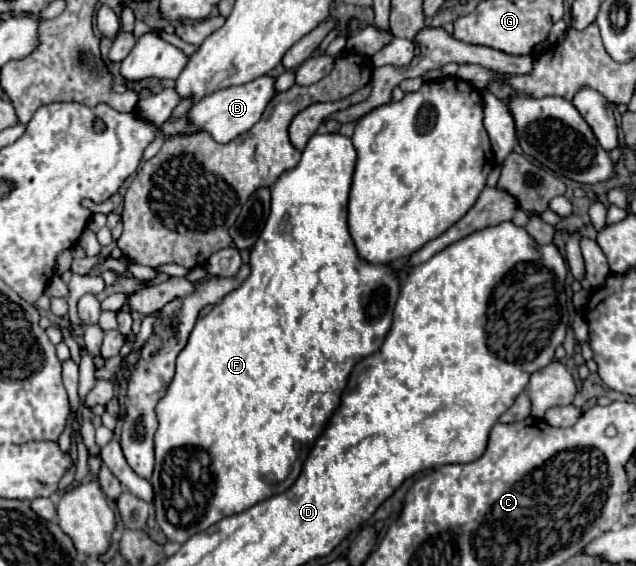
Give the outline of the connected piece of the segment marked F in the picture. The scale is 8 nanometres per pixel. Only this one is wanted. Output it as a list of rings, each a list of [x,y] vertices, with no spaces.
[[[314,134],[304,152],[302,160],[296,168],[286,170],[272,186],[272,210],[266,220],[266,226],[262,234],[258,236],[258,242],[254,244],[250,252],[250,276],[230,294],[226,294],[206,316],[202,316],[186,344],[186,348],[178,354],[176,360],[176,376],[172,384],[166,390],[166,396],[158,402],[156,414],[158,414],[158,430],[154,436],[156,444],[156,466],[152,474],[152,486],[154,486],[154,508],[156,508],[156,520],[162,532],[170,542],[186,542],[190,534],[196,534],[198,530],[210,528],[214,522],[238,514],[242,510],[248,510],[250,506],[280,494],[288,490],[296,478],[300,476],[302,464],[308,458],[314,442],[320,438],[320,434],[326,430],[328,420],[332,418],[334,410],[340,406],[342,390],[348,384],[350,372],[362,358],[374,354],[380,350],[390,324],[392,324],[392,312],[394,304],[400,294],[400,280],[398,274],[386,266],[386,264],[372,264],[358,256],[358,250],[352,242],[352,236],[348,232],[348,192],[352,184],[356,164],[356,150],[352,146],[352,140],[342,134]]]

